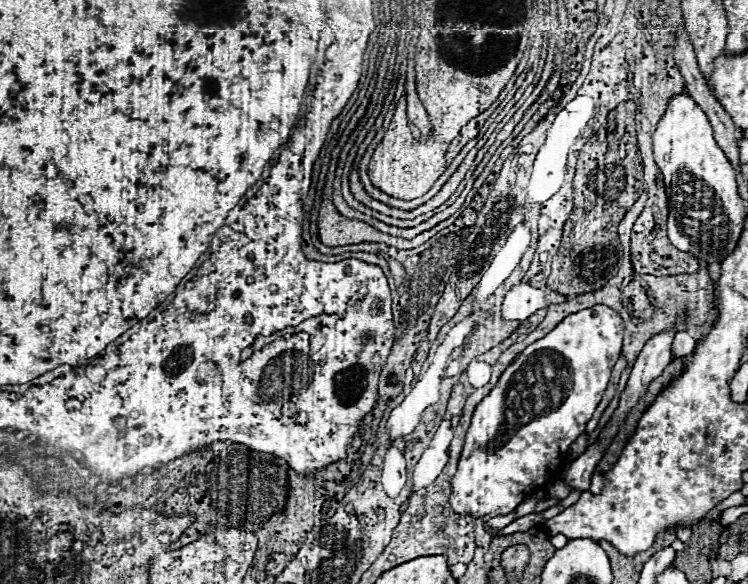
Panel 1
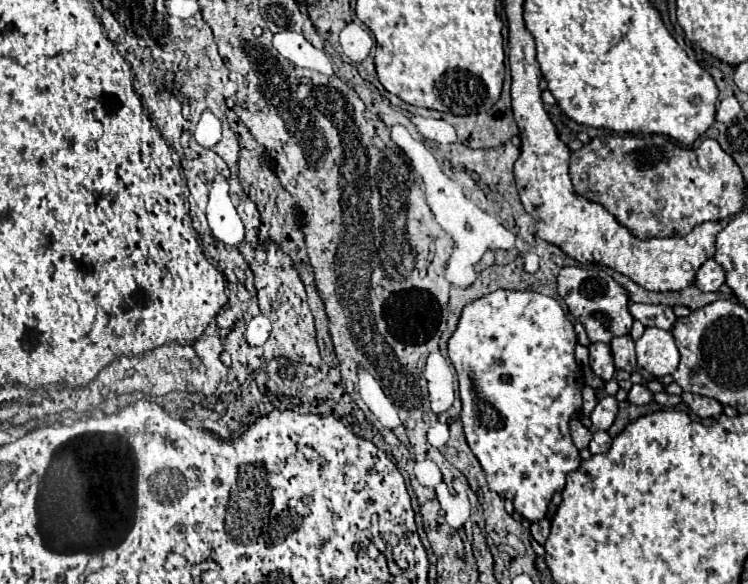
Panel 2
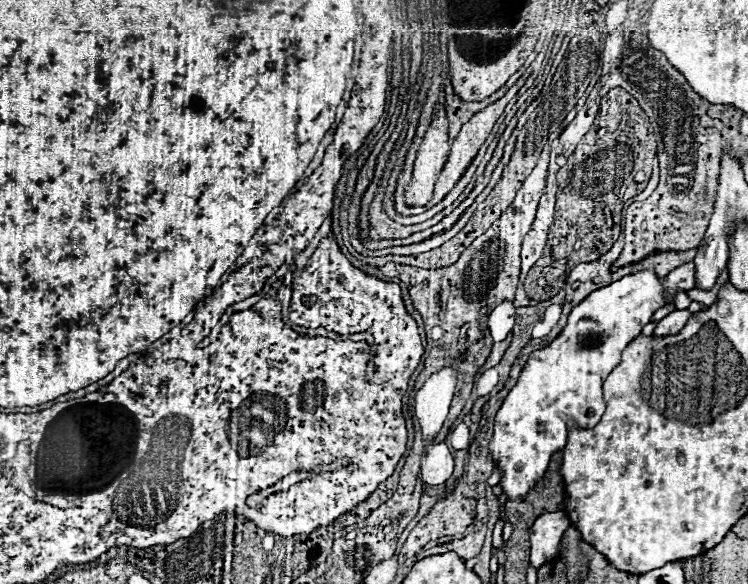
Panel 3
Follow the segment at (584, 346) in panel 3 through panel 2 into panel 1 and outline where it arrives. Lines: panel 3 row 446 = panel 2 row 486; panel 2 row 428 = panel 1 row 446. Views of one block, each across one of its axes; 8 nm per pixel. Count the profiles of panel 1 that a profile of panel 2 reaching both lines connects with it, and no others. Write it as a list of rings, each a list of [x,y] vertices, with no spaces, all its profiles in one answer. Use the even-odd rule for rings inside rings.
[[[592,306],[566,316],[552,332],[522,350],[514,362],[504,370],[496,388],[476,406],[472,424],[466,434],[466,444],[452,478],[450,504],[458,514],[506,516],[522,500],[534,494],[536,488],[548,484],[558,476],[560,464],[570,444],[586,432],[588,420],[594,416],[610,372],[622,352],[624,320],[610,306]]]

